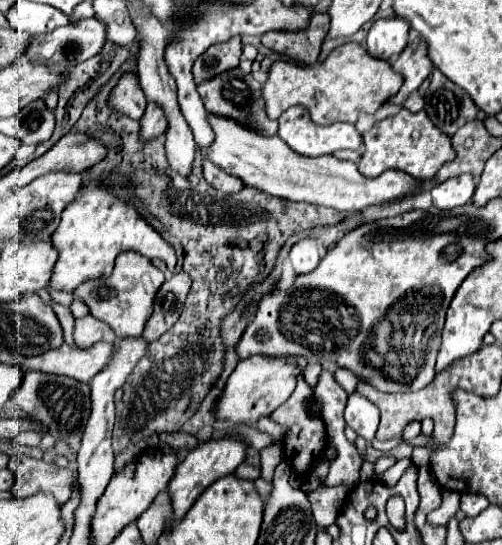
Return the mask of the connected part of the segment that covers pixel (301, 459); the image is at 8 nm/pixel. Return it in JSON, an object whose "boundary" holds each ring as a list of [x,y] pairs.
{"boundary":[[[300,377],[298,379],[298,385],[296,385],[296,391],[292,393],[292,397],[280,405],[270,417],[284,425],[286,427],[286,441],[284,441],[284,449],[286,449],[286,457],[290,457],[294,469],[298,473],[306,473],[312,465],[314,459],[318,459],[326,447],[326,429],[324,429],[324,421],[320,417],[310,417],[306,407],[308,407],[308,401],[312,399],[312,389],[306,385],[306,381]]]}

